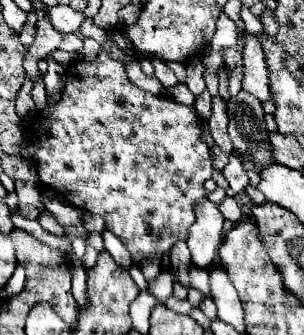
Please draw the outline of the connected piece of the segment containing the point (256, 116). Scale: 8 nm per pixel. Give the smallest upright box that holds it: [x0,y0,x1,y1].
[228,92,276,174]

